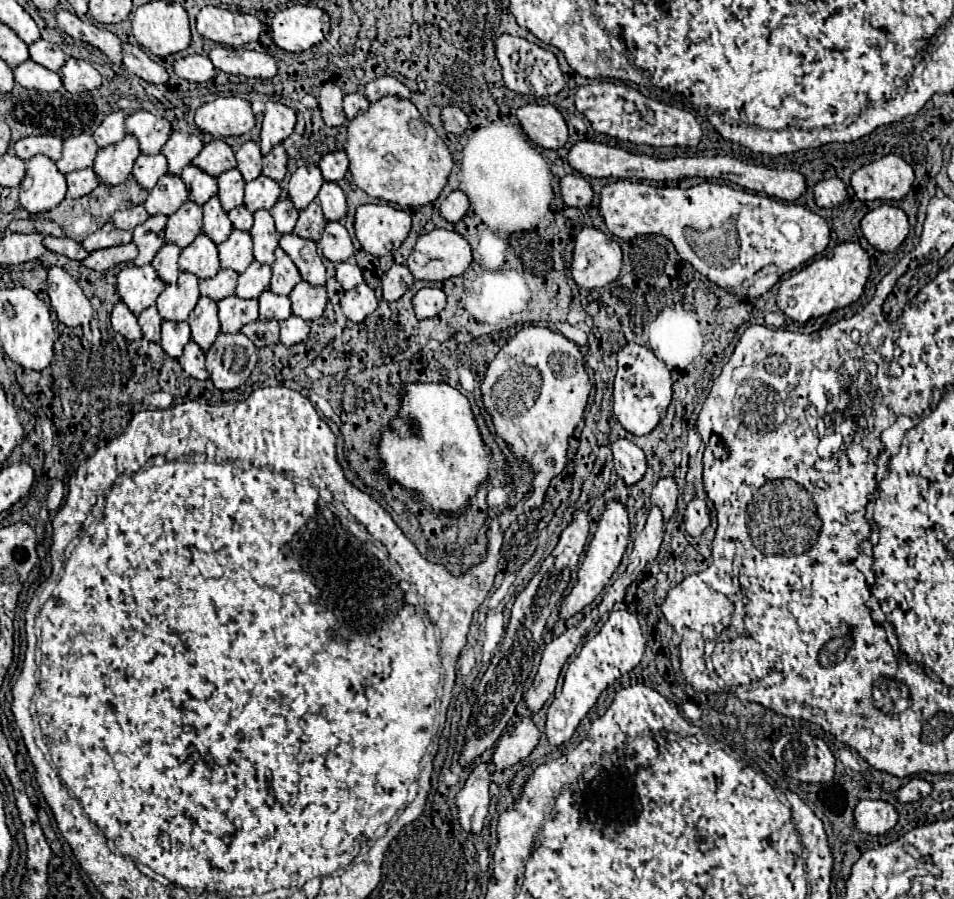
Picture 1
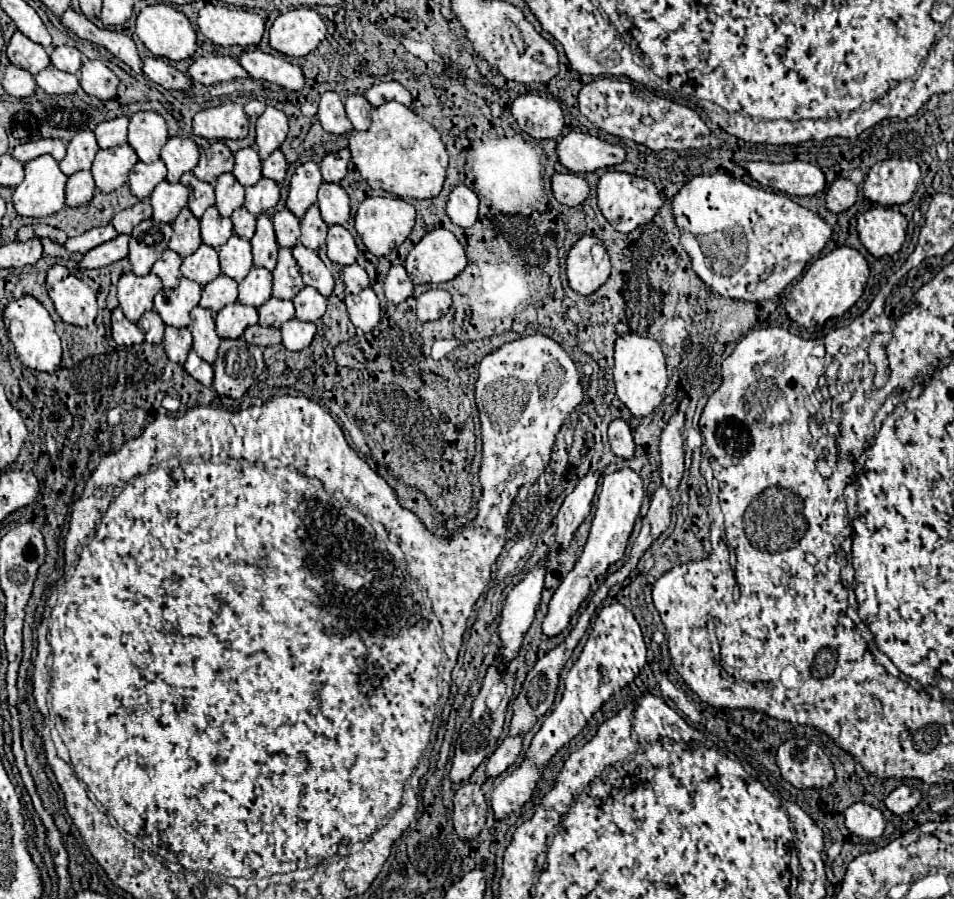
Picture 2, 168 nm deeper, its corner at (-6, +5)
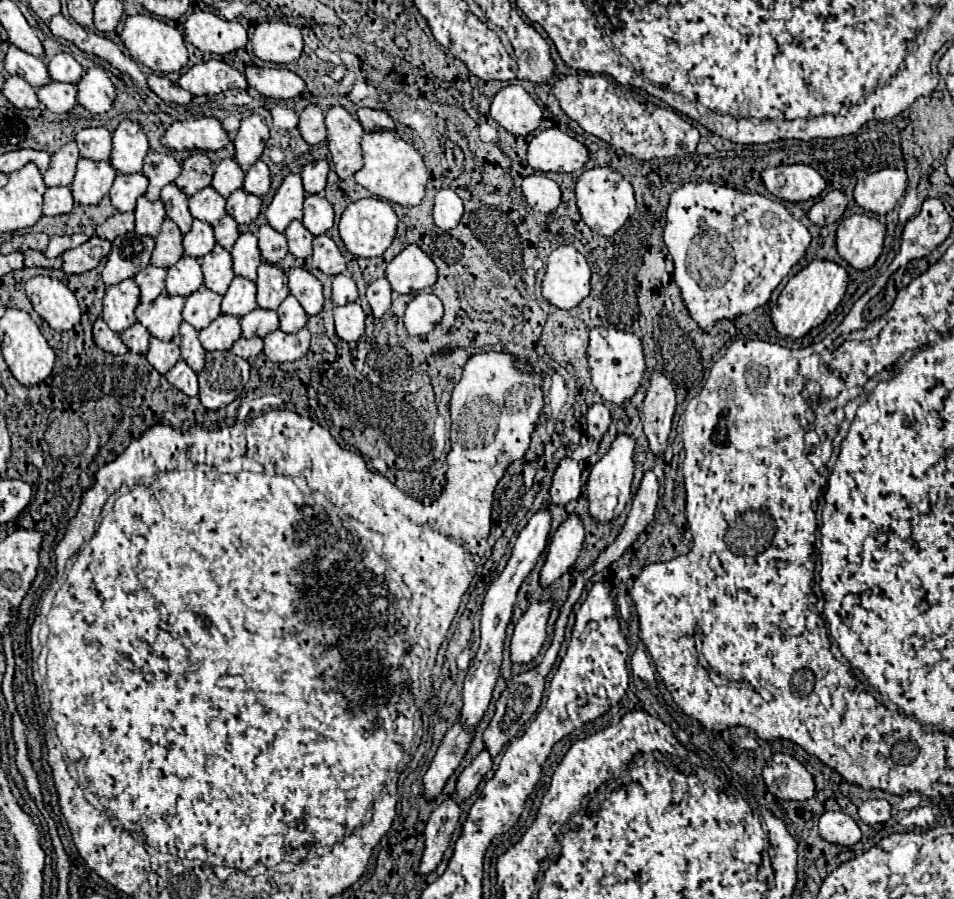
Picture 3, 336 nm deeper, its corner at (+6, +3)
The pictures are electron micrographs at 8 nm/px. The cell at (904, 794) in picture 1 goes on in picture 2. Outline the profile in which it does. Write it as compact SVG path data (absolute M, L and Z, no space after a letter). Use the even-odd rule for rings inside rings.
M900 785L896 787L886 799L884 805L888 811L892 811L894 815L904 815L908 811L912 811L916 805L920 803L920 791L908 785Z

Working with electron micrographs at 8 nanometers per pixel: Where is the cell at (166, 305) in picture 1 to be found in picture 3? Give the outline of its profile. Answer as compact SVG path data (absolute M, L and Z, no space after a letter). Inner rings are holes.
M160 293L152 303L140 303L136 307L136 319L150 331L150 335L170 341L182 323L184 297Z

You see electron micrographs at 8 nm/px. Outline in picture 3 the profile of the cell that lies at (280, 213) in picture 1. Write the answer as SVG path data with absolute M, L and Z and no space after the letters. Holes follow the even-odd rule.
M268 223L258 229L256 237L258 237L258 247L264 261L280 263L288 255L288 243L286 243L284 233L278 233Z

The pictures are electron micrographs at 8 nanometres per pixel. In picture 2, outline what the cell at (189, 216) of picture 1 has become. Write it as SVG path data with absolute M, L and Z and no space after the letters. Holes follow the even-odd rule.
M184 207L180 211L180 215L176 217L172 229L174 229L174 235L170 239L168 249L176 251L180 257L192 255L202 245L202 239L200 239L200 223L190 213L188 207Z

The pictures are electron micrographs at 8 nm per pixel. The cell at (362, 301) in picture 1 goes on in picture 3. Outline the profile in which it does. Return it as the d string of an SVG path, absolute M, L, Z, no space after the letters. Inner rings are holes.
M352 301L342 307L334 307L334 319L336 319L336 335L344 339L346 343L358 341L364 335L366 317L360 307L360 301Z

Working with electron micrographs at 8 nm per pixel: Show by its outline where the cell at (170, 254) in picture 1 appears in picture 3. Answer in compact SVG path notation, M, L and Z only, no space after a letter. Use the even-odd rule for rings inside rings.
M148 265L146 269L142 269L134 281L140 287L140 301L154 301L166 287L164 287L164 279L166 279L166 269L164 267L156 267L156 265Z

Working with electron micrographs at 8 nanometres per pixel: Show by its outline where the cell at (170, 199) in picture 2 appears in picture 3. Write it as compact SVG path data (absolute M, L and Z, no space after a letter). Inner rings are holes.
M142 195L136 203L134 213L136 213L136 233L150 235L150 237L156 237L160 233L162 221L166 217L166 209L164 209L164 203L160 199L148 201Z

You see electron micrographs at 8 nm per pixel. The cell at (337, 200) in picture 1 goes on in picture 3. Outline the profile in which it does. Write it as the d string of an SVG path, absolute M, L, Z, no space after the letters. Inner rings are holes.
M322 195L304 197L304 227L312 235L322 235L334 225L334 209Z

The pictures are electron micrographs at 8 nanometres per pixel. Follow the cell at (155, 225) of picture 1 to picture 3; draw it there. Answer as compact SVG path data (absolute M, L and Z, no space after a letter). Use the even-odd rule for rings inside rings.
M136 231L124 233L112 241L102 279L106 285L116 285L128 277L134 277L150 263L150 255L156 247L154 237L138 235Z

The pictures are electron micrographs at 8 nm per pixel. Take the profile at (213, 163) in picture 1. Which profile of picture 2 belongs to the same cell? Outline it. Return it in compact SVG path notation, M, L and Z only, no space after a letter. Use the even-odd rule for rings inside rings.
M214 141L206 149L202 149L200 161L192 169L192 173L200 181L214 183L222 173L230 173L232 167L234 167L232 151L222 141Z

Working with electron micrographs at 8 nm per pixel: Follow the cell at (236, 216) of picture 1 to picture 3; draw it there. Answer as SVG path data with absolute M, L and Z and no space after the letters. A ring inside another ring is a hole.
M226 215L224 219L220 219L220 223L214 227L214 235L216 235L216 243L220 243L224 249L232 249L232 245L236 243L240 231L238 231L238 223Z

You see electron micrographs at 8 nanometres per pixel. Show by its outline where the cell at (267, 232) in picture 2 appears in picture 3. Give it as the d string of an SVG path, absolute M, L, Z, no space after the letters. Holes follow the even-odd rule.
M242 233L232 247L232 259L234 259L234 273L254 281L256 269L262 263L258 239L252 233Z

